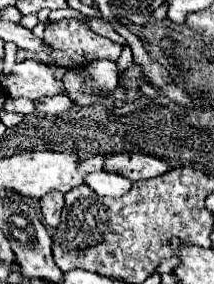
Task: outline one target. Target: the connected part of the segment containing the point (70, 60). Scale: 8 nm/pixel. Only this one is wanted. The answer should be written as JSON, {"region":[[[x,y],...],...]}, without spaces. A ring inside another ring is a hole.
{"region":[[[60,19],[44,29],[44,41],[54,47],[54,61],[64,67],[84,67],[94,59],[116,61],[122,45],[88,31],[80,19]]]}

